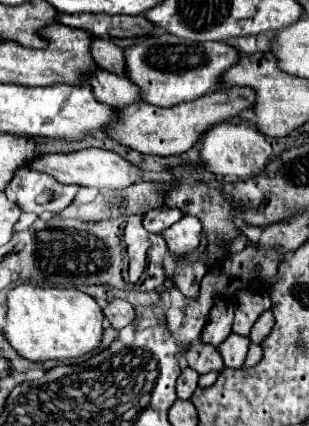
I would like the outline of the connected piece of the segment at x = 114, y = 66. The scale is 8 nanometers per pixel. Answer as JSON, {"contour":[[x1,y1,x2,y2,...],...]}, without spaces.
{"contour":[[93,37,91,41,91,57,95,57,97,67,115,73,115,75,125,75,125,61,123,61,123,51,109,39]]}

